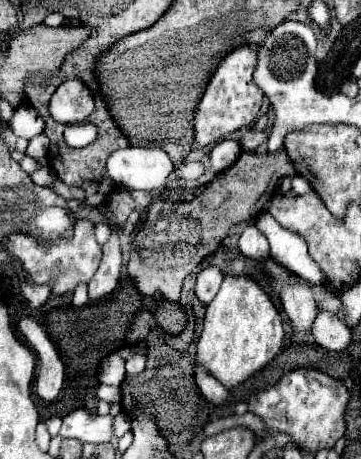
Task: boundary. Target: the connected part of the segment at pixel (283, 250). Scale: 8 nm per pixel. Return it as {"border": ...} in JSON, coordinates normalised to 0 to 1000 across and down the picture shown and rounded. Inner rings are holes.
{"border":[[[729,460],[706,490],[717,503],[745,521],[751,534],[751,560],[762,560],[773,573],[784,573],[812,595],[834,599],[856,617],[889,617],[895,599],[889,586],[873,577],[873,569],[856,560],[850,529],[839,529],[839,516],[773,495],[773,486],[751,473],[751,464]]]}

